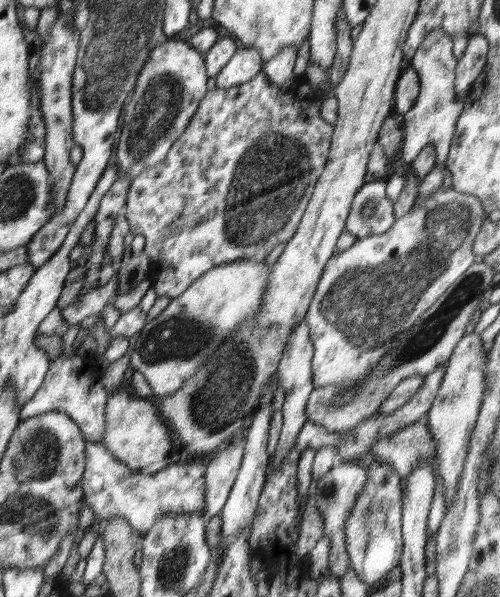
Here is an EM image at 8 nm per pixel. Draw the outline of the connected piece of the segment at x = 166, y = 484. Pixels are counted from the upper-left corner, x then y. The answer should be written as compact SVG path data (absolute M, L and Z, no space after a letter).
M86 441L86 446L87 461L82 489L84 500L96 515L98 525L123 517L129 527L133 527L132 532L142 539L162 514L189 514L194 510L204 514L204 463L173 463L153 474L148 474L147 471L134 472L124 462L116 459L102 441Z

